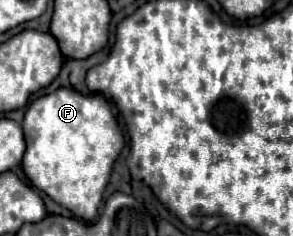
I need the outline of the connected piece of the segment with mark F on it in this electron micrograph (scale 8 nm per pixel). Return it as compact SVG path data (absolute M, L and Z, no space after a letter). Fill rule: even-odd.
M59 88L31 102L23 118L23 132L27 142L23 172L31 184L77 218L93 220L99 212L113 162L125 144L109 102L101 94L85 96L73 88Z

